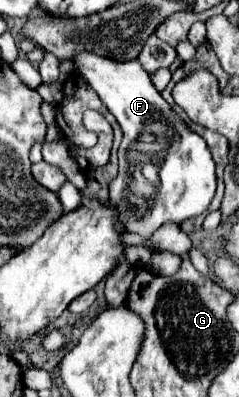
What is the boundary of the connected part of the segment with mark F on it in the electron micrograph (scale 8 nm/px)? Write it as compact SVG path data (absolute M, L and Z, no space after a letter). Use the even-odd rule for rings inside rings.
M82 50L74 54L74 70L86 78L124 132L118 150L118 176L110 182L110 204L118 210L122 226L150 240L164 222L182 224L204 214L216 192L212 154L206 142L184 124L154 88L140 60L118 62Z

